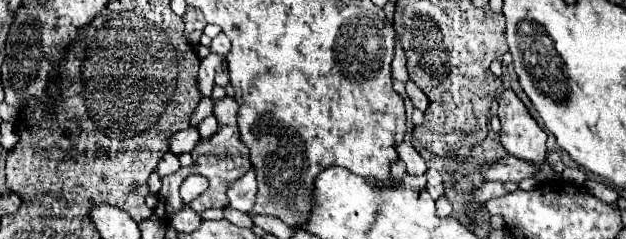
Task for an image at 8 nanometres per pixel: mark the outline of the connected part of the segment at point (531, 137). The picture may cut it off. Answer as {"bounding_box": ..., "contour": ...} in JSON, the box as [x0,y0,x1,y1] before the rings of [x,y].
{"bounding_box":[499,89,547,163],"contour":[[[505,89],[499,97],[499,119],[501,119],[501,143],[509,155],[529,159],[531,163],[543,163],[547,149],[547,133],[529,115],[523,101]]]}

